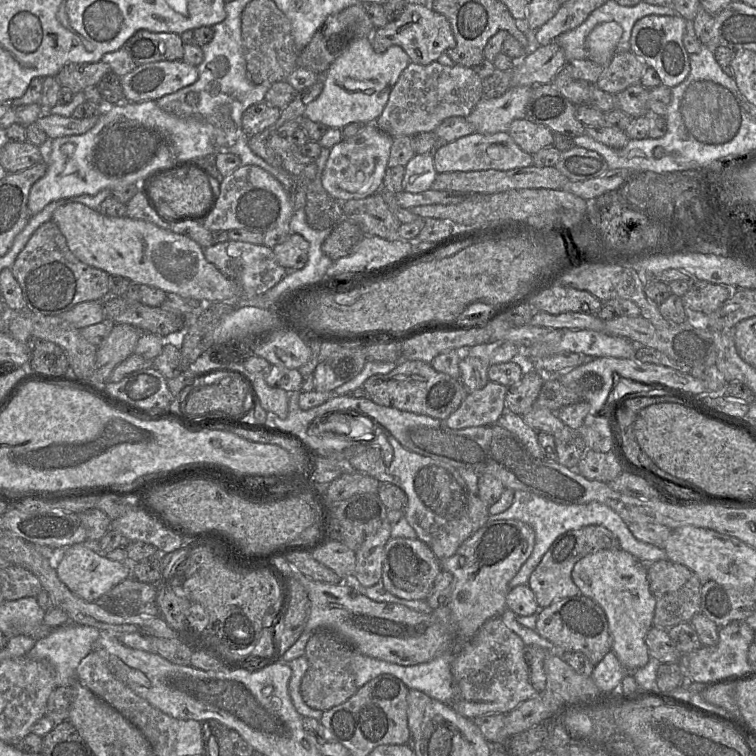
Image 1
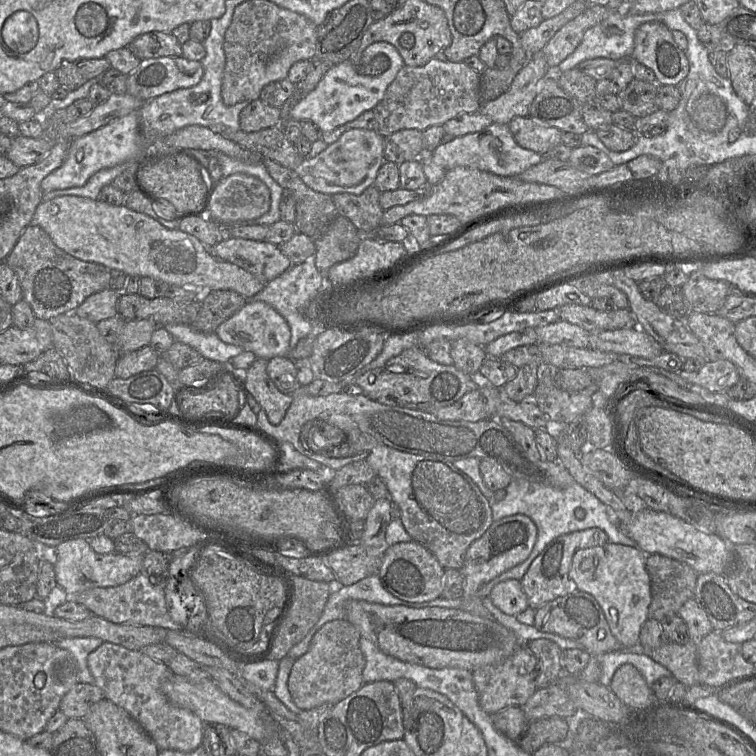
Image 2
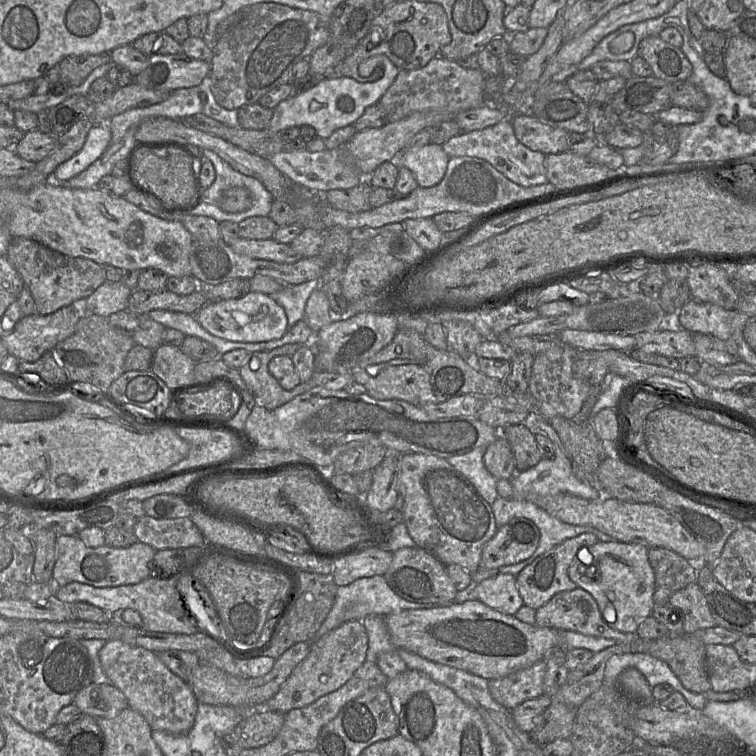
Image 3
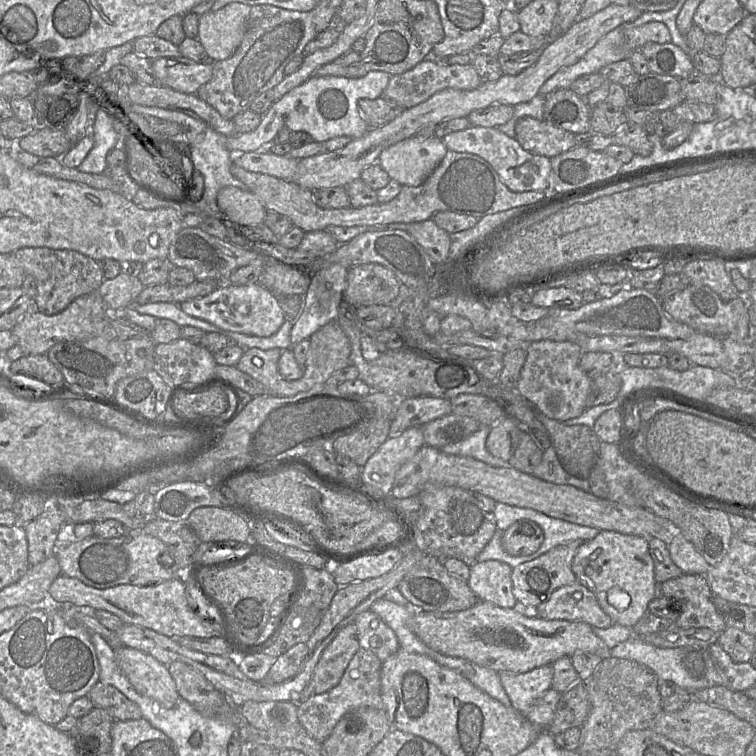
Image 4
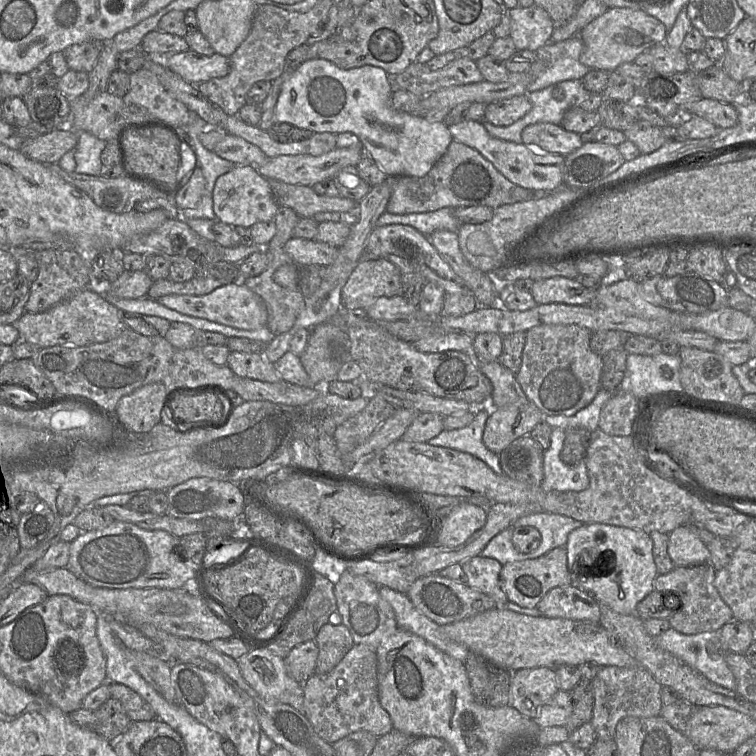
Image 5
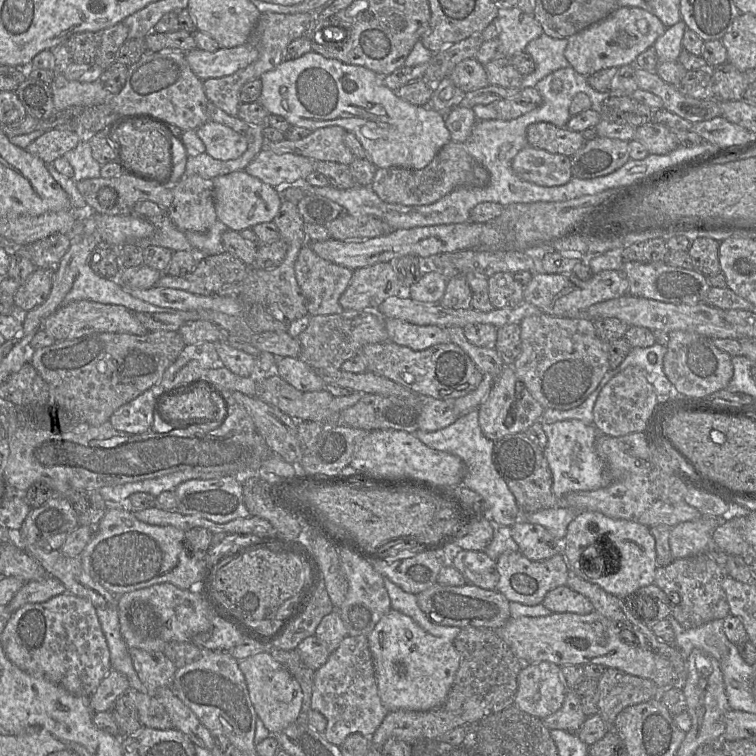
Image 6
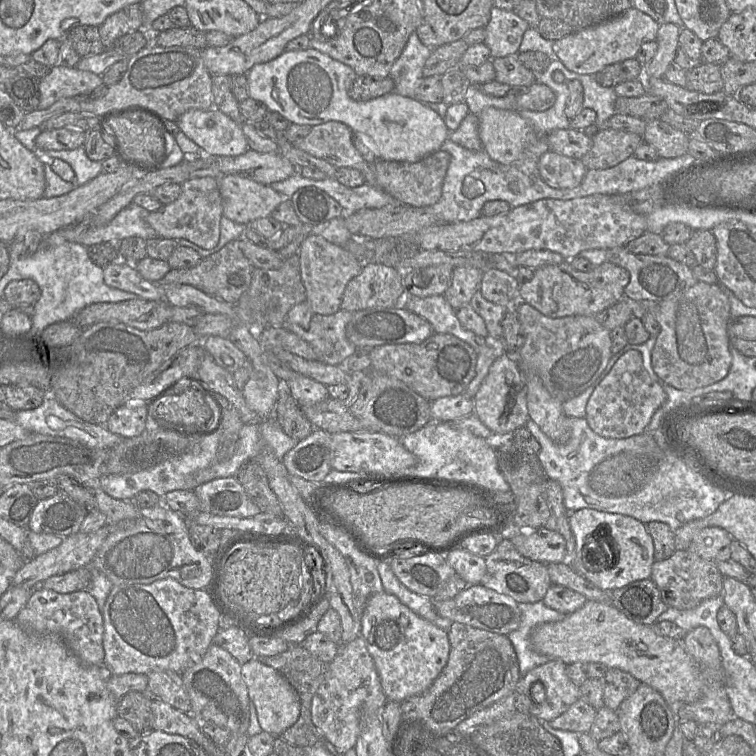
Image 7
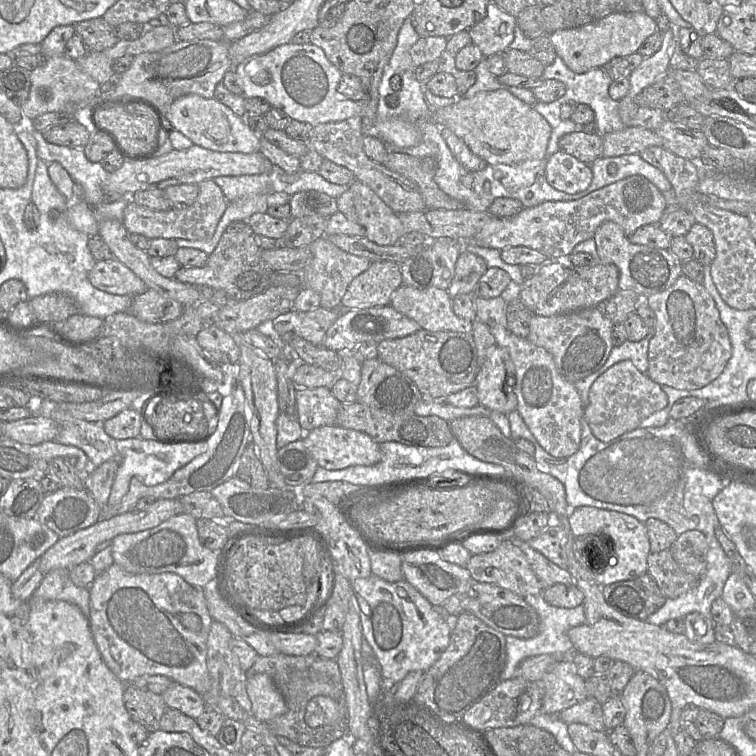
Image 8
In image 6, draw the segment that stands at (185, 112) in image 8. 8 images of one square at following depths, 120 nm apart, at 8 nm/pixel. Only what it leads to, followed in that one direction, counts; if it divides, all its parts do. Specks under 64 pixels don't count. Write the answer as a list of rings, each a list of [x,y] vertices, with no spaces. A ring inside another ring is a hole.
[[[207,121],[196,129],[206,153],[219,160],[234,160],[245,153],[248,141],[245,136],[223,124]]]

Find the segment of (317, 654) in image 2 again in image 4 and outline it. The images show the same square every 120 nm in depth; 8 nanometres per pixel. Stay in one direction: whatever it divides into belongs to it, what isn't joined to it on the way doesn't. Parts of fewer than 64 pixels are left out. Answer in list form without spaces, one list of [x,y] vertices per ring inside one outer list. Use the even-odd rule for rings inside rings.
[[[354,623],[343,627],[322,652],[311,679],[296,704],[337,686],[355,653],[360,649]]]

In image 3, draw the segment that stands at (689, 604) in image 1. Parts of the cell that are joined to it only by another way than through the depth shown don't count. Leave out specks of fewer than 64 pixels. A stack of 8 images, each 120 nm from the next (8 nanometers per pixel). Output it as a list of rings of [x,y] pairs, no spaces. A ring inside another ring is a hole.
[[[651,547],[648,559],[655,576],[655,606],[667,604],[675,592],[697,582],[696,569],[670,549]]]

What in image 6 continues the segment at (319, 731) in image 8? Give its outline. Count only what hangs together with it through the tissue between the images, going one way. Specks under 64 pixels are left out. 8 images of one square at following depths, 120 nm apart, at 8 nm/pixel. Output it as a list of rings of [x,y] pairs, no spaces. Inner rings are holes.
[[[366,636],[345,637],[317,671],[302,662],[297,648],[289,651],[269,648],[267,651],[290,672],[302,689],[302,708],[296,722],[308,724],[309,711],[318,711],[327,720],[323,736],[329,743],[339,747],[354,733],[372,737],[388,714],[378,695],[373,658]]]

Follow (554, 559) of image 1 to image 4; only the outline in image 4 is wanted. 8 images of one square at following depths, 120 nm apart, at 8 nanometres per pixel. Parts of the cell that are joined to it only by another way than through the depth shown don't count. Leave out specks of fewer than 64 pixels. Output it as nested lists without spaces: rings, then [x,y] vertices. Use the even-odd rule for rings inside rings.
[[[575,540],[558,545],[538,558],[513,568],[511,573],[512,591],[516,600],[527,606],[538,607],[548,600],[558,588],[577,582],[571,566],[575,553],[583,542]]]

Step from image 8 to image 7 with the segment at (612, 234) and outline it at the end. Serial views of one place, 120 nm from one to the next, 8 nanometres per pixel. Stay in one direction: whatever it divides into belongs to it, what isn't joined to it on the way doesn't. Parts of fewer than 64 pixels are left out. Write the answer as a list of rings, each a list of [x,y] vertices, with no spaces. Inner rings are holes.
[[[625,246],[607,249],[606,255],[608,261],[625,268],[630,274],[629,283],[624,290],[625,299],[661,302],[686,291],[698,282],[690,267],[668,255],[633,254]]]

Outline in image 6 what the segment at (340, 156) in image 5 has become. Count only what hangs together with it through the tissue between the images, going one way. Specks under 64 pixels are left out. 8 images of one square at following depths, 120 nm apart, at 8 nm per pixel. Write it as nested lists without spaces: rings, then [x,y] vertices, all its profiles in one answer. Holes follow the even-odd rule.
[[[264,147],[244,170],[265,184],[281,189],[305,180],[314,171],[314,161],[294,154],[277,154]]]

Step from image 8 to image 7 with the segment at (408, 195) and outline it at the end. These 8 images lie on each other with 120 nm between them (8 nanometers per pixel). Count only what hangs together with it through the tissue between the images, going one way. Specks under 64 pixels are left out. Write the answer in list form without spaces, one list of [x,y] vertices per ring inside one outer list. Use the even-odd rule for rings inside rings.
[[[329,121],[313,126],[309,134],[293,145],[321,160],[326,161],[335,168],[352,168],[361,172],[365,179],[365,184],[377,186],[376,177],[373,171],[373,164],[367,163],[355,148],[352,138],[355,133],[344,123]]]

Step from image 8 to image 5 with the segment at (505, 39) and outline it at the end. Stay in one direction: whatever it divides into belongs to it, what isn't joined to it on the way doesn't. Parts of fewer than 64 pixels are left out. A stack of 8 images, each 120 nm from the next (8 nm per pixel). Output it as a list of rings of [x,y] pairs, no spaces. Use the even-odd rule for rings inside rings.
[[[533,4],[528,8],[517,7],[506,12],[511,23],[509,37],[516,50],[535,52],[550,41],[555,26],[543,8]]]

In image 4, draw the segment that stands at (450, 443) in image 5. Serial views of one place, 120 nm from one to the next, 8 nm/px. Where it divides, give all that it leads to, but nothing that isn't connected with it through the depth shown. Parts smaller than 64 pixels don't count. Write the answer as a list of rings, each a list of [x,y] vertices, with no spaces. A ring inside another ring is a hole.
[[[480,425],[468,438],[438,448],[449,455],[469,456],[493,467],[508,465],[489,453],[485,447],[491,426]]]

